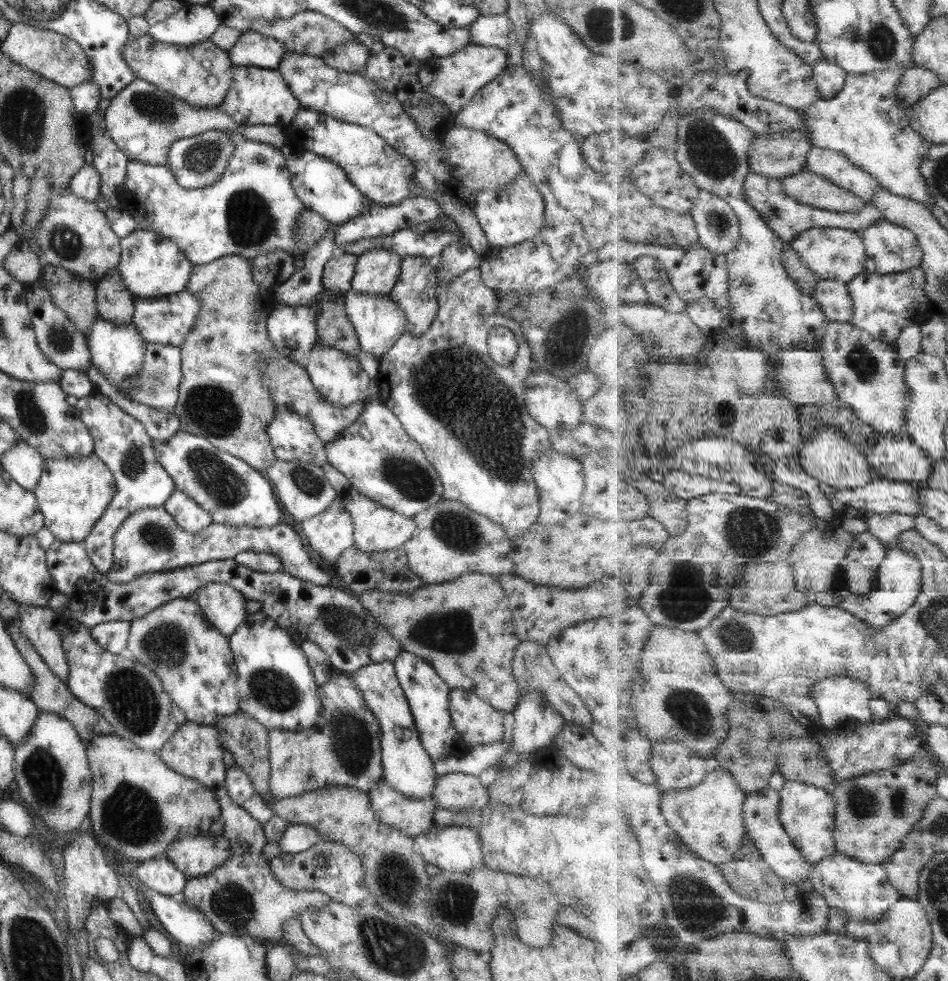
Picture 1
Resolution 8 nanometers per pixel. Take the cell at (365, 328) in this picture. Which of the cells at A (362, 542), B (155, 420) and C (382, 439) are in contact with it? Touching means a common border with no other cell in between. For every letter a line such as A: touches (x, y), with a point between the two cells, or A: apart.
A: apart
B: apart
C: apart

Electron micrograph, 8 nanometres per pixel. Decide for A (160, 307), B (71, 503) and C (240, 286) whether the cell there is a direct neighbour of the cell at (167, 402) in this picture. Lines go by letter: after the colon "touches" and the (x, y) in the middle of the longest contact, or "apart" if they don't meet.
A: touches (161, 344)
B: apart
C: touches (180, 377)

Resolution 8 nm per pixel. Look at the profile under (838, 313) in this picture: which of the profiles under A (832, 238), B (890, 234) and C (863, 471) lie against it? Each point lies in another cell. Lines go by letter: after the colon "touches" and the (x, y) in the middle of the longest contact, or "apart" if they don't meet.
A: touches (835, 280)
B: apart
C: apart

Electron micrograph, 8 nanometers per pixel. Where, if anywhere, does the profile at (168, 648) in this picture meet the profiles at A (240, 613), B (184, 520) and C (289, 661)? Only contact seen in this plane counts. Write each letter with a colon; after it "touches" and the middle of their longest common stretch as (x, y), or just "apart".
A: touches (206, 620)
B: apart
C: touches (235, 672)

